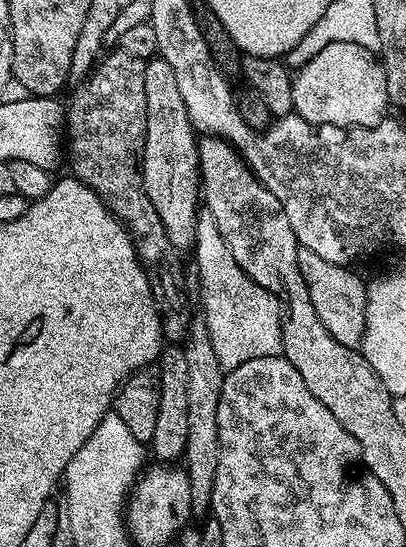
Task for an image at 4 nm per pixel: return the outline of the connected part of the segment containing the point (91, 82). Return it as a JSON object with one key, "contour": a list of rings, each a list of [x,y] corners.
{"contour":[[[117,48],[109,55],[105,56],[93,68],[90,76],[79,86],[80,89],[76,93],[76,98],[72,101],[72,106],[69,104],[66,109],[66,157],[72,160],[72,169],[70,169],[71,176],[75,177],[77,181],[86,183],[90,188],[100,196],[102,203],[108,208],[111,213],[118,218],[123,224],[124,228],[132,234],[136,242],[136,253],[140,256],[140,264],[148,270],[148,282],[152,288],[152,294],[156,300],[156,307],[160,311],[160,320],[162,322],[162,333],[169,342],[180,343],[187,338],[188,323],[190,320],[190,312],[188,313],[188,297],[184,294],[184,281],[180,278],[180,265],[176,262],[178,257],[178,250],[172,246],[170,239],[166,235],[166,227],[162,227],[162,218],[158,216],[158,211],[154,211],[154,203],[150,203],[150,195],[146,195],[146,187],[144,186],[144,174],[142,172],[142,158],[144,155],[144,140],[146,139],[146,87],[144,86],[144,66],[146,64],[142,59],[138,59],[134,55],[126,55],[126,51]]]}

